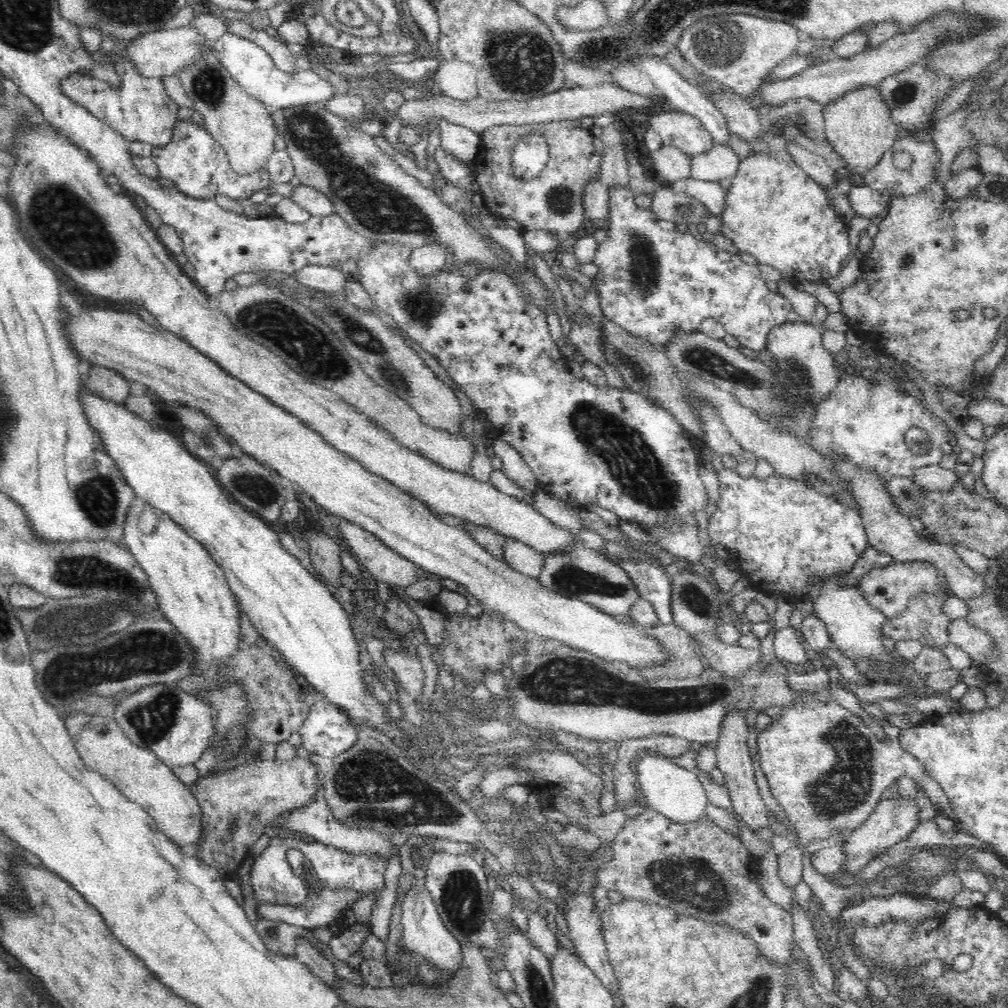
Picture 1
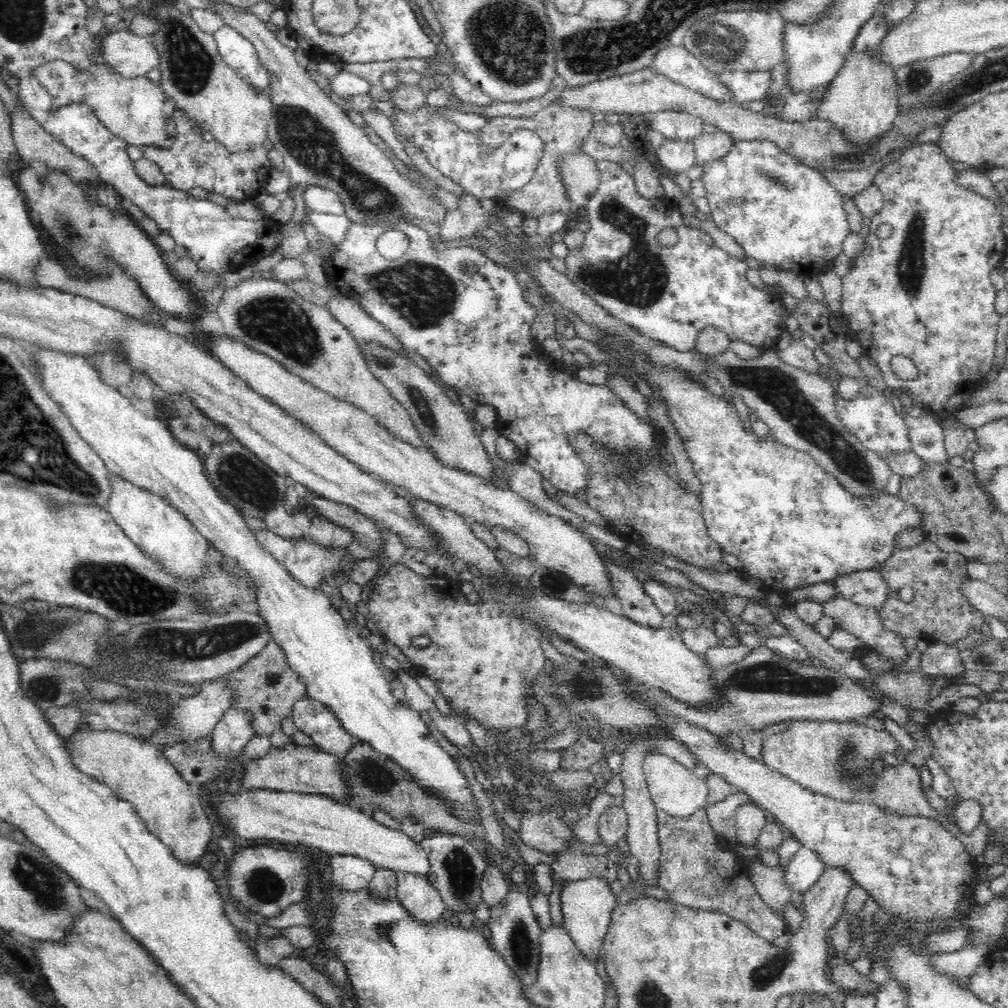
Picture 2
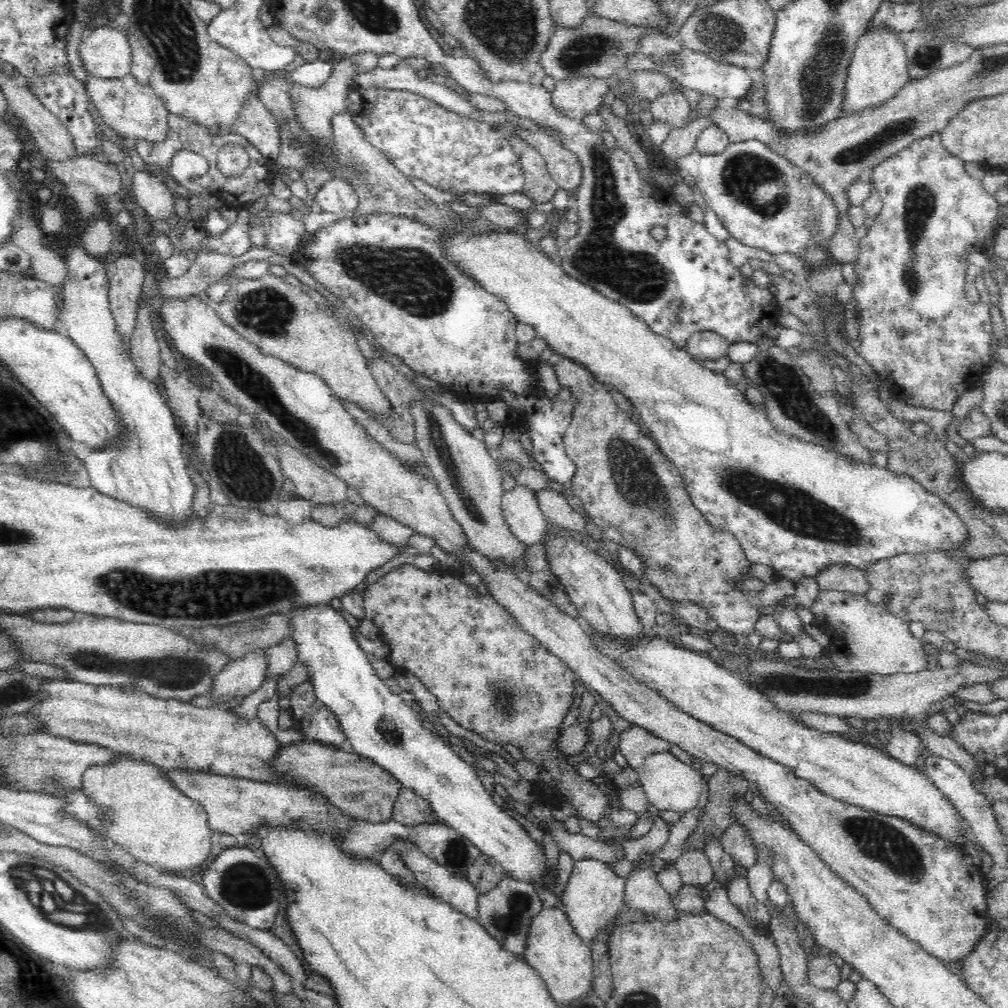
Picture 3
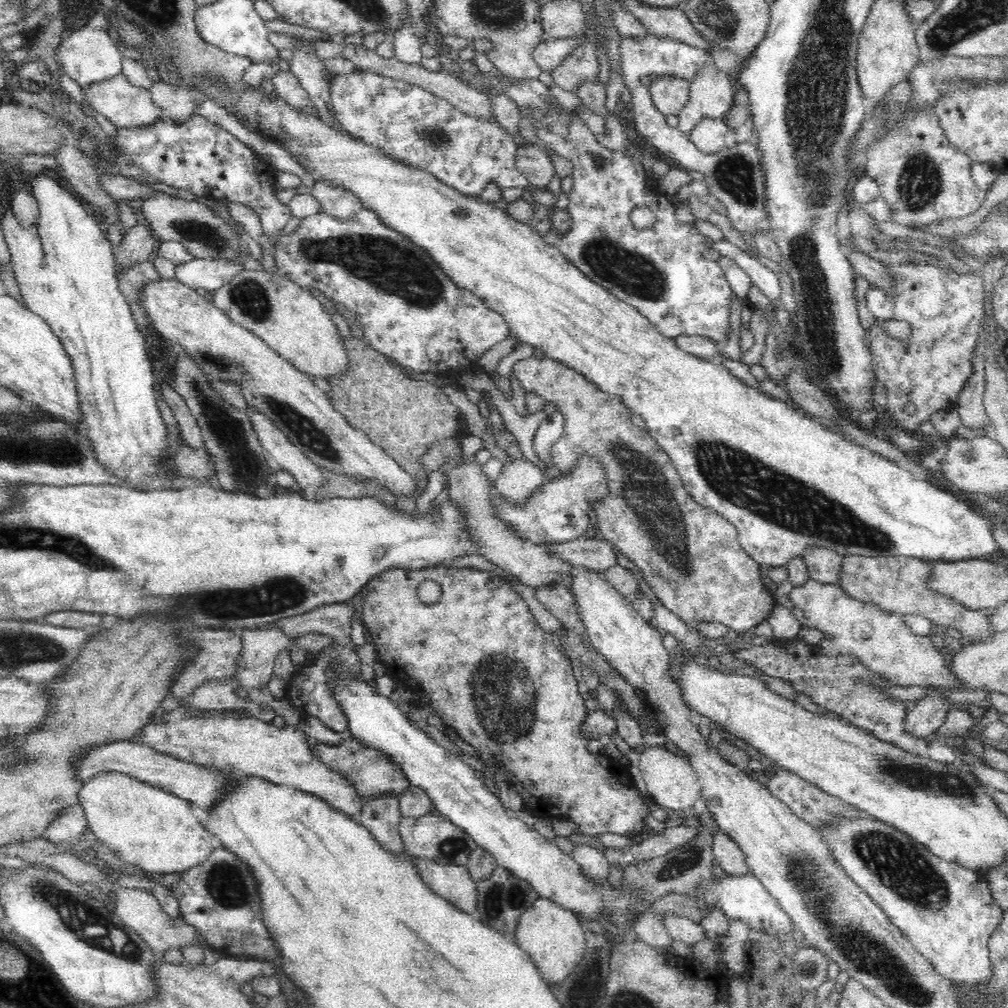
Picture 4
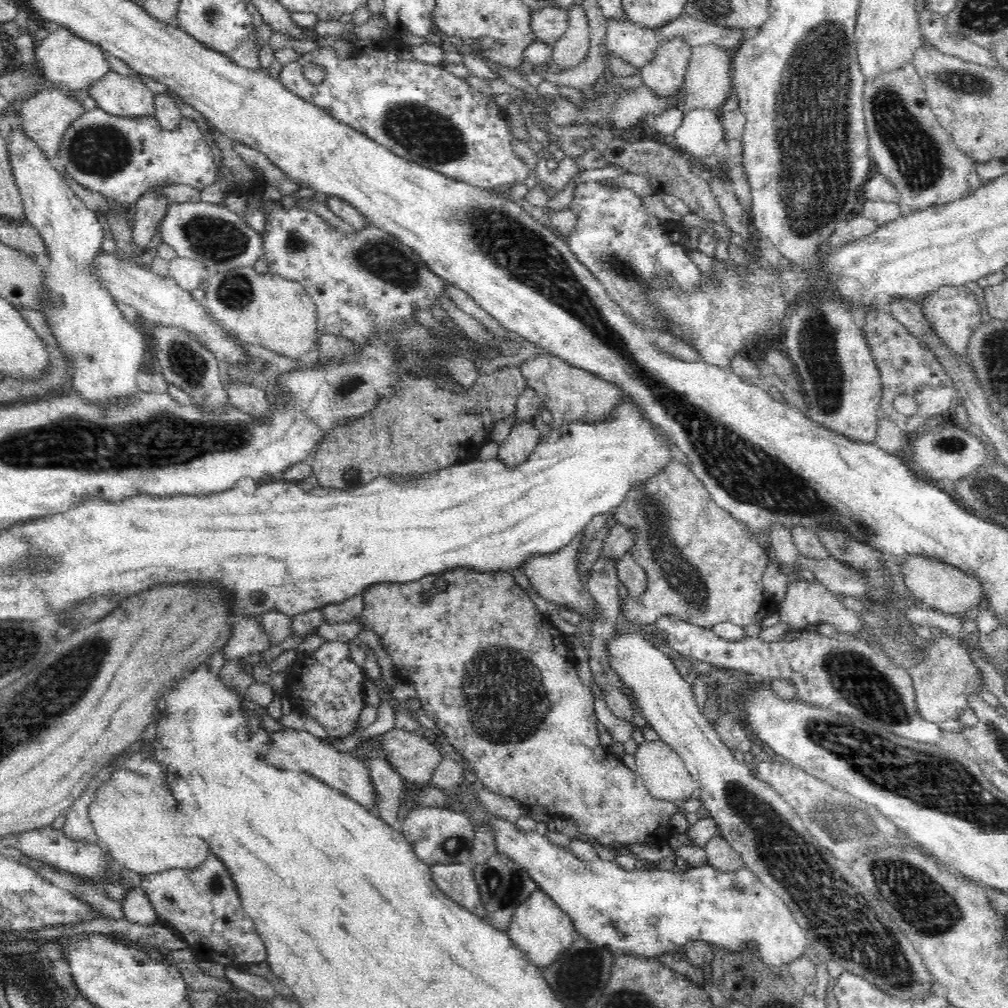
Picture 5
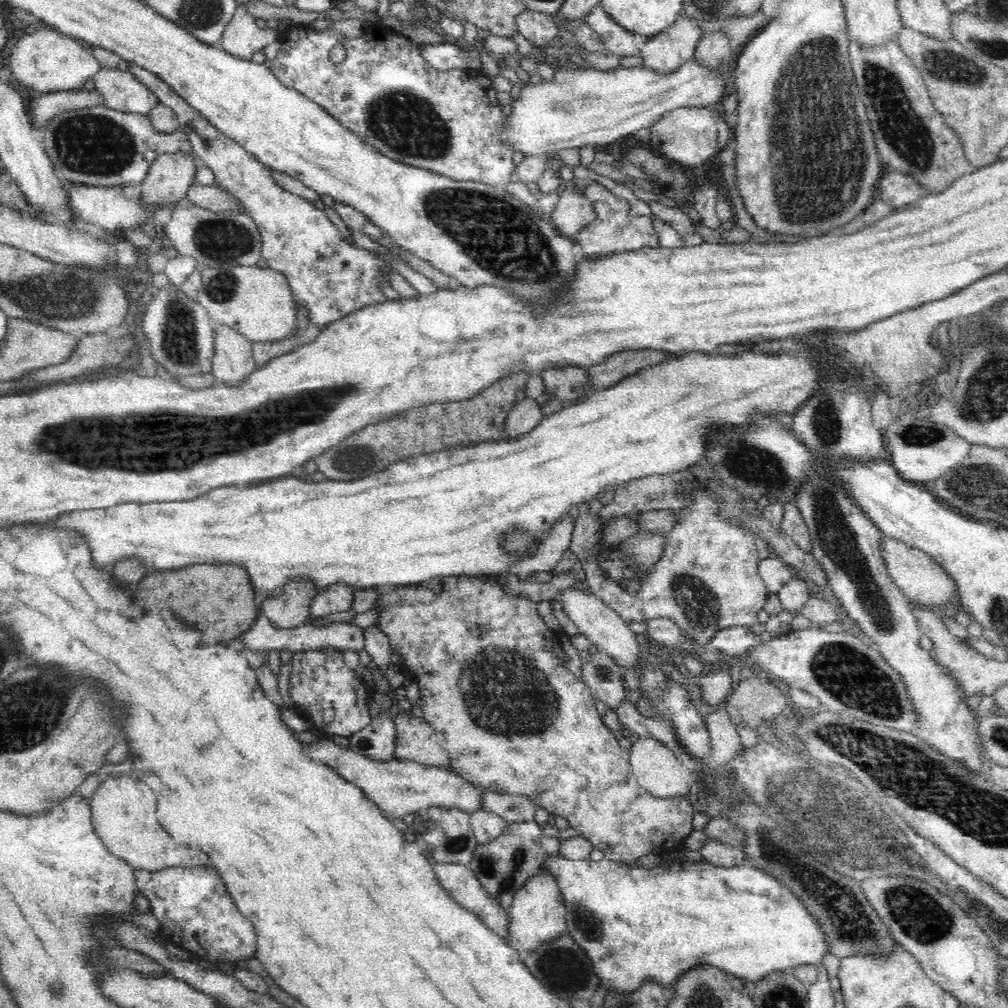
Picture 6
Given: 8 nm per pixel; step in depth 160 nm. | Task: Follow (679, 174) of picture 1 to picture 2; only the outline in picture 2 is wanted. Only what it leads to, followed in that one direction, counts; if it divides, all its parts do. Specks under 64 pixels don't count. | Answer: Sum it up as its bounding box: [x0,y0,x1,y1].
[657,140,696,173]

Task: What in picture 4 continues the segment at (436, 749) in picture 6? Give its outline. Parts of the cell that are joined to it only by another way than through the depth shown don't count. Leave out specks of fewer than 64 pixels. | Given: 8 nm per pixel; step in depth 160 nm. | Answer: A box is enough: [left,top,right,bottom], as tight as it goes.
[311,739,410,804]

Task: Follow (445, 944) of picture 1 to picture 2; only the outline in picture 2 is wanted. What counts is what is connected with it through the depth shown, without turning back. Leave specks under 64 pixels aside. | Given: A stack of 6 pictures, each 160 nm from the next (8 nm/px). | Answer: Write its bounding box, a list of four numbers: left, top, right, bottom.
[397,873,446,922]

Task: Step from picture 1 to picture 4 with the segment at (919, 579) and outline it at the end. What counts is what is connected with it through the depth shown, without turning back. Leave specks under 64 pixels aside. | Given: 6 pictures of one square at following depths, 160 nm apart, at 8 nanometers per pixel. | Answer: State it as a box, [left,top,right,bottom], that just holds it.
[803,547,843,584]

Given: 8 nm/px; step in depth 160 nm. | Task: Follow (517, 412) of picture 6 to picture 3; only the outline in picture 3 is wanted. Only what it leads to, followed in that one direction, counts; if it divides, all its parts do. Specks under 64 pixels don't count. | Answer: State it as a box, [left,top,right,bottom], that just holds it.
[501,484,549,547]

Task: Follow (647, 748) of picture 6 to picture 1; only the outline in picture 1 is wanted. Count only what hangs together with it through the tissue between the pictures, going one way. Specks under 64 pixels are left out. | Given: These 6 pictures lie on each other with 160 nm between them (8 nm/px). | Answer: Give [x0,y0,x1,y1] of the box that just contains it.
[636,754,709,823]

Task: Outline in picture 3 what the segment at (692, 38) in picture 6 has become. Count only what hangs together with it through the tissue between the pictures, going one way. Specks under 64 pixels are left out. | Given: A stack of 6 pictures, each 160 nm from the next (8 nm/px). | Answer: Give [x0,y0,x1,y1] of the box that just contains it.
[649,90,693,129]

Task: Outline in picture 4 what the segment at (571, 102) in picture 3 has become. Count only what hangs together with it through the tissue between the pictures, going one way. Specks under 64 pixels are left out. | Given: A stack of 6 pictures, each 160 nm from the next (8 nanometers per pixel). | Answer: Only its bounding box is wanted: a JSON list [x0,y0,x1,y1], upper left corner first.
[551,33,600,95]

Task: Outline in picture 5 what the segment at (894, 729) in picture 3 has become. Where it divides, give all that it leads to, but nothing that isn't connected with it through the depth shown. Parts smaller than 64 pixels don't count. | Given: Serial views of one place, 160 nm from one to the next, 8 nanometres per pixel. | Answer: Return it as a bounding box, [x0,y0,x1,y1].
[910,634,984,724]

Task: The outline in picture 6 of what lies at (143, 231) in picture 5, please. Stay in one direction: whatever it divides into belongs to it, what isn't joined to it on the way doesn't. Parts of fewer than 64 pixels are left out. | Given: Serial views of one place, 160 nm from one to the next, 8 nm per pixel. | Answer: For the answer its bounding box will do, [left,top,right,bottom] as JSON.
[140,154,196,207]

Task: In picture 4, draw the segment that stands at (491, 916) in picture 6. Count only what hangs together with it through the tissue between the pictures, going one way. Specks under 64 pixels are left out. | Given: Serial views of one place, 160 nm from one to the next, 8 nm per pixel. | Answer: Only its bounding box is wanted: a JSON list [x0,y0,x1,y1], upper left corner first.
[412,856,477,915]

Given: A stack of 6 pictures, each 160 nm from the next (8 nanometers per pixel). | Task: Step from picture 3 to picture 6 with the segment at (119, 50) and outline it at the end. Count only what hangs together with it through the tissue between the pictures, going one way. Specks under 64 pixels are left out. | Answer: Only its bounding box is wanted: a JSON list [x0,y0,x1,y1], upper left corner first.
[9,28,102,93]

